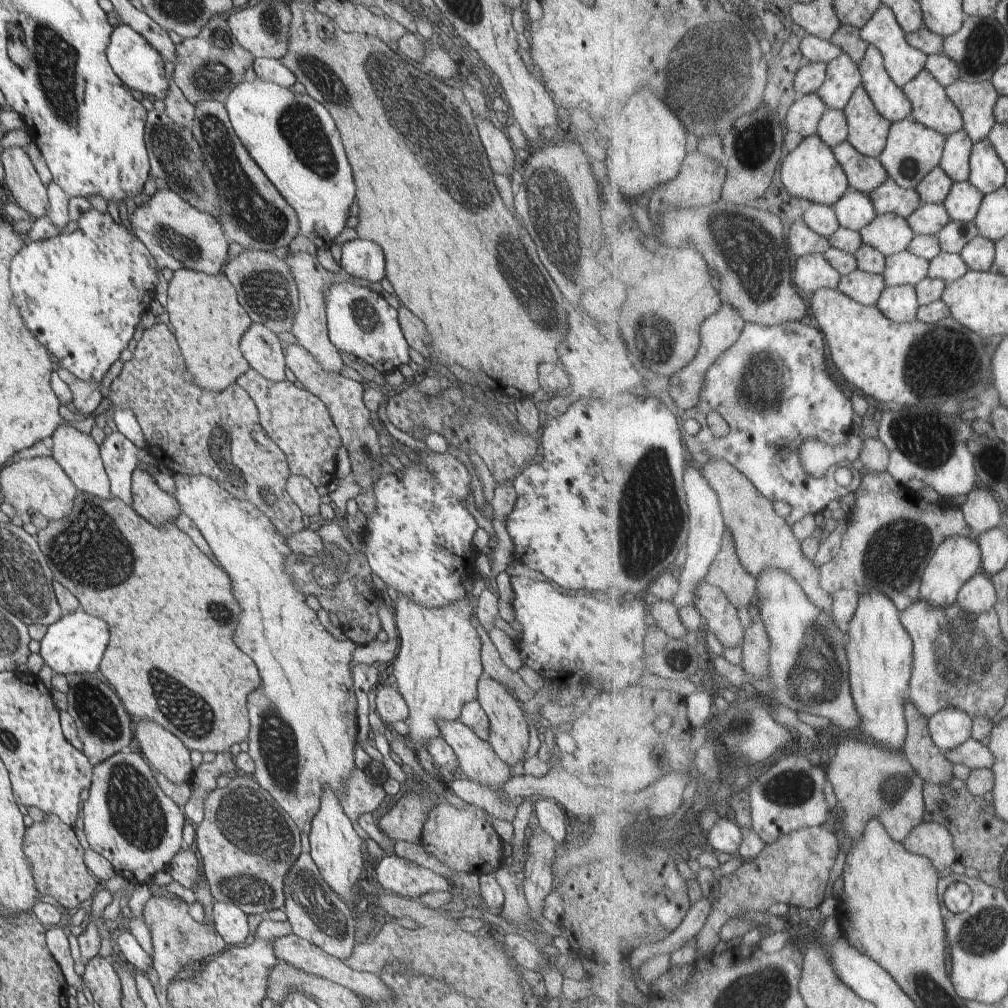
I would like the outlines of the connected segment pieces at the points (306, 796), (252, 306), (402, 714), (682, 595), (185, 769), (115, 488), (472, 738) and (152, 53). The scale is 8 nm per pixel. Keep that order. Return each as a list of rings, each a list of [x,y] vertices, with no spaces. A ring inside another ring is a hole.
[[[175,473],[173,477],[174,497],[181,512],[192,519],[210,546],[216,562],[230,577],[234,598],[242,608],[234,642],[258,666],[262,678],[262,684],[247,696],[250,723],[247,741],[248,753],[255,762],[253,776],[290,815],[300,832],[308,834],[311,820],[320,808],[323,790],[330,787],[339,798],[342,783],[356,767],[357,703],[350,663],[357,644],[348,639],[342,642],[336,640],[320,623],[316,611],[308,607],[305,601],[307,595],[297,587],[293,576],[285,569],[292,550],[273,520],[267,519],[254,504],[238,500],[209,476]]]
[[[250,251],[238,257],[224,268],[237,292],[238,302],[246,309],[250,320],[272,328],[272,332],[288,335],[295,319],[299,305],[299,292],[294,277],[284,259],[280,259],[271,251]]]
[[[392,682],[376,689],[374,699],[376,703],[373,706],[388,729],[394,722],[402,722],[409,717],[408,705]]]
[[[692,459],[687,468],[685,483],[690,498],[690,508],[692,508],[692,540],[690,540],[690,560],[687,559],[684,571],[680,575],[683,588],[674,598],[674,602],[679,607],[694,605],[697,588],[707,580],[710,569],[724,546],[724,536],[729,529],[720,493],[715,486],[712,486],[703,467]]]
[[[152,719],[134,723],[133,736],[154,772],[163,774],[173,783],[190,782],[194,771],[190,751],[179,738]]]
[[[120,432],[106,435],[99,445],[101,459],[106,469],[111,494],[122,499],[124,503],[133,501],[131,491],[131,476],[140,461],[156,463],[156,458],[150,456],[148,449],[139,449]]]
[[[438,719],[437,725],[469,780],[499,789],[510,778],[509,765],[499,758],[487,740],[481,739],[462,721]]]
[[[126,24],[113,27],[109,45],[107,46],[107,59],[116,73],[116,76],[130,88],[140,90],[150,99],[163,100],[166,96],[169,83],[165,77],[165,64],[161,54],[131,26]]]

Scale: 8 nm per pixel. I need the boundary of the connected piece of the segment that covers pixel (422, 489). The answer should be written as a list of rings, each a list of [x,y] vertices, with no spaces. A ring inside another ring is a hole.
[[[427,448],[426,452],[418,453],[423,460],[423,464],[412,462],[412,466],[406,467],[404,474],[387,475],[384,474],[380,481],[375,483],[373,489],[375,490],[375,497],[377,498],[377,510],[371,517],[367,517],[367,524],[362,532],[366,533],[365,541],[367,547],[366,558],[369,562],[370,568],[375,572],[386,586],[392,586],[398,593],[407,594],[412,600],[427,607],[445,607],[447,604],[466,598],[464,586],[462,581],[466,576],[472,576],[475,571],[475,558],[477,556],[477,549],[472,543],[474,533],[478,528],[474,516],[462,504],[462,500],[469,499],[472,495],[470,492],[470,474],[465,468],[464,464],[454,456],[450,455],[448,451],[444,454],[432,452]]]

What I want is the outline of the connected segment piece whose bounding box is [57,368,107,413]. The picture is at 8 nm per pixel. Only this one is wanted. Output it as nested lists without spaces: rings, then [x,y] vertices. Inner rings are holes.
[[[60,368],[57,373],[62,380],[68,383],[70,390],[73,392],[74,406],[83,413],[90,413],[104,400],[107,394],[107,385],[104,387],[102,382],[85,381],[74,376],[70,371]]]

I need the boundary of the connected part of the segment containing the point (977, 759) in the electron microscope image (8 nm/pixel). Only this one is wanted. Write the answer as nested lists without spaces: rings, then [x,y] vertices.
[[[972,737],[961,747],[947,751],[947,755],[954,764],[969,766],[972,770],[981,768],[993,768],[997,758],[989,746]]]

